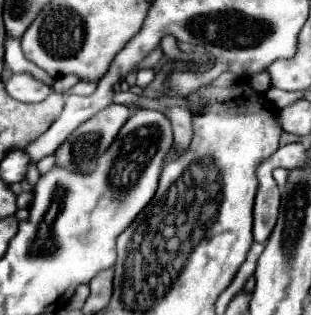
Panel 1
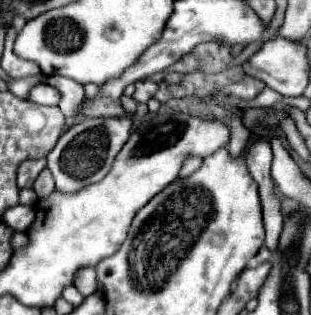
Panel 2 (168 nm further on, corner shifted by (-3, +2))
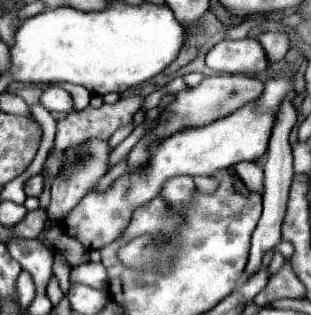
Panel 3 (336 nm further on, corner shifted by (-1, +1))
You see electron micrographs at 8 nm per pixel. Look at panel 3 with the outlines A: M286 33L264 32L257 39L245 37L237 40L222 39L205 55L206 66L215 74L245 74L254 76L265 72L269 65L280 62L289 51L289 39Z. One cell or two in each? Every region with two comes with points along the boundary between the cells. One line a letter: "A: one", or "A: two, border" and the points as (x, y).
A: two, border (257, 38), (263, 51), (269, 64)

